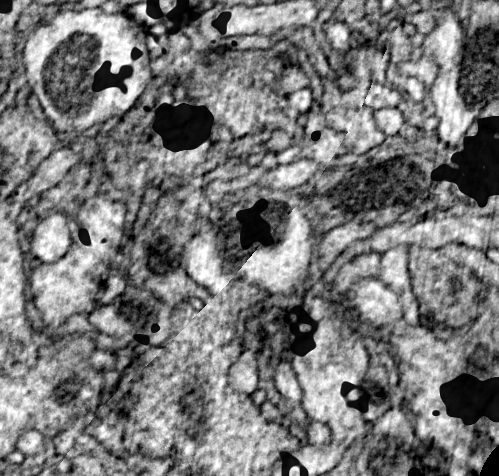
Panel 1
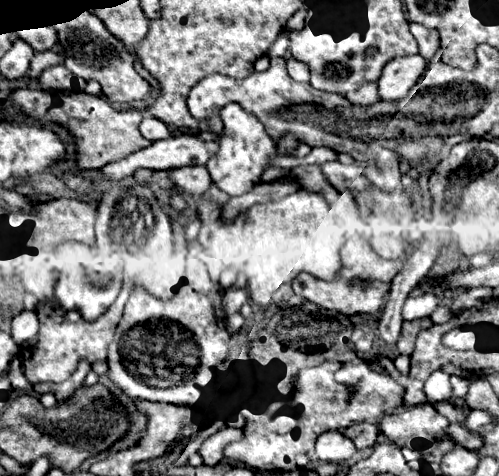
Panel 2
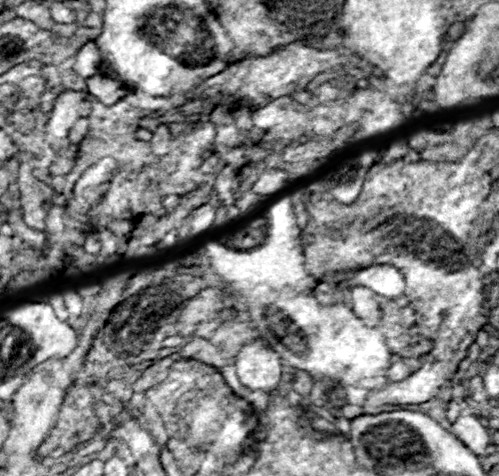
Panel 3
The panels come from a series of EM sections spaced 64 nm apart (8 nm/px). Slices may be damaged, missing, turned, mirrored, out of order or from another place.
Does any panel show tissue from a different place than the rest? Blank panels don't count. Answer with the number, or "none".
2

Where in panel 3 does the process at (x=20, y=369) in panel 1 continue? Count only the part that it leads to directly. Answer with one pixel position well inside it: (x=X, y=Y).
(x=427, y=102)

